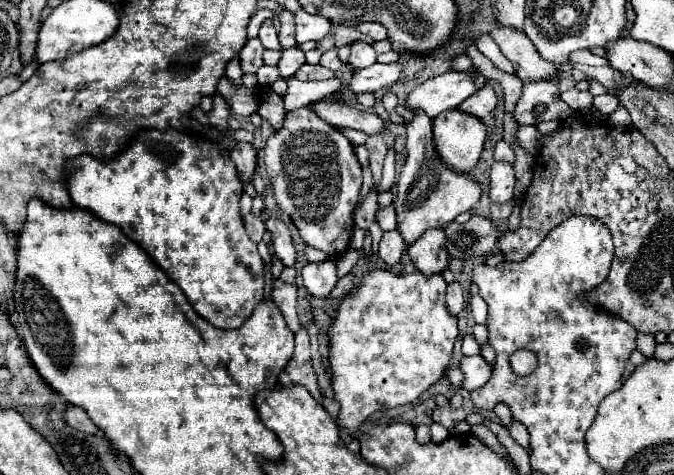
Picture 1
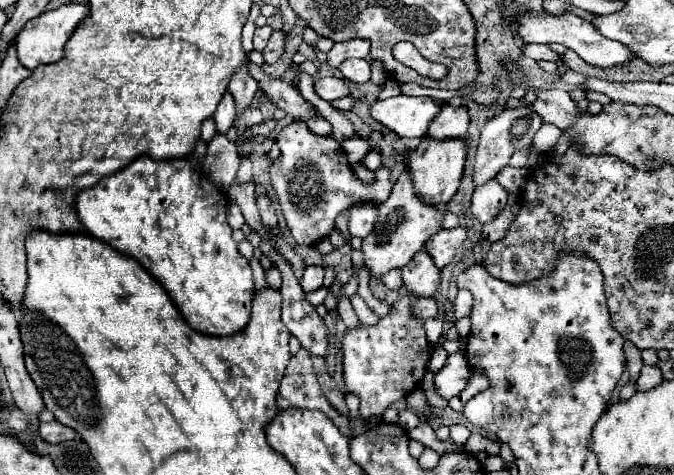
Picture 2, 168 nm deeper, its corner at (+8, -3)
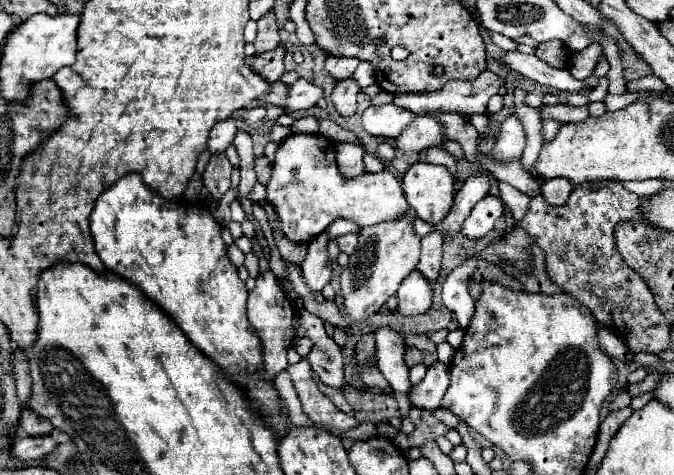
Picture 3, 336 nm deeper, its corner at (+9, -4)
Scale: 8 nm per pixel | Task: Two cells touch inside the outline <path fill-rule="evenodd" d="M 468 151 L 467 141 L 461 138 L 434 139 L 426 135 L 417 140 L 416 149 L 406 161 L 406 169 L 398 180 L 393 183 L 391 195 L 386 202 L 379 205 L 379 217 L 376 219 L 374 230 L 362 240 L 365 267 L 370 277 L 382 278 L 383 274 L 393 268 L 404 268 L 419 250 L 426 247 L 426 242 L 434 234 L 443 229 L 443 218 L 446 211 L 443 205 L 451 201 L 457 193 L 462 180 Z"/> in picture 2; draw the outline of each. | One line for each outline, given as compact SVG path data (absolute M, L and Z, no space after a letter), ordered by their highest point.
M426 135L417 140L416 149L406 161L412 182L419 197L431 205L444 205L457 193L462 180L468 151L467 141L461 138L434 139Z
M406 168L393 183L391 195L386 202L379 205L379 217L374 230L362 240L365 267L370 277L382 278L383 274L393 268L404 268L419 250L426 247L426 242L443 229L446 211L442 205L431 205L415 191L410 169Z

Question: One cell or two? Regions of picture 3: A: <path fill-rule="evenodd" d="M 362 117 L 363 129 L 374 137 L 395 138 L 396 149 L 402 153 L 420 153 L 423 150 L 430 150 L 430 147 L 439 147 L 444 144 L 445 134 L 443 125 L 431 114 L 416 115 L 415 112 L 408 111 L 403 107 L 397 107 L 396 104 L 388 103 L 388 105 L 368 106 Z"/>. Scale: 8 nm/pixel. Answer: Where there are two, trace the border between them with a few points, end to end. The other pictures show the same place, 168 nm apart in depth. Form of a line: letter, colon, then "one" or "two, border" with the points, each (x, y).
A: two, border (417, 115), (412, 122), (394, 137)

